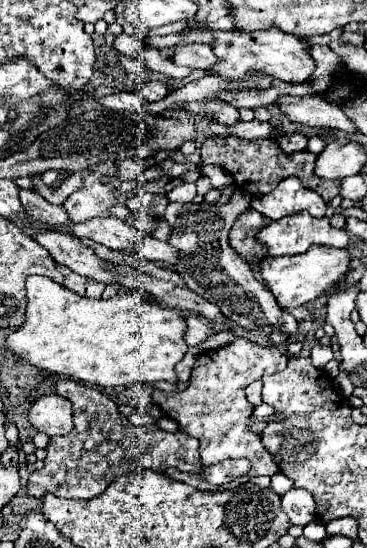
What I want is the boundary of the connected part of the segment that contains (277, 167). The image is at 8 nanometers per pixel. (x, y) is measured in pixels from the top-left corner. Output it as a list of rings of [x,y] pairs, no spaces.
[[[215,136],[215,138],[207,138],[201,146],[201,164],[217,164],[221,168],[225,168],[235,184],[253,194],[253,196],[261,196],[261,194],[269,194],[275,190],[275,186],[289,178],[295,176],[301,180],[301,184],[317,194],[323,196],[325,202],[331,202],[337,194],[339,194],[339,180],[323,180],[317,178],[313,174],[315,168],[315,156],[305,152],[297,152],[297,154],[283,154],[277,140],[275,138],[259,138],[259,140],[243,140],[239,136]]]

